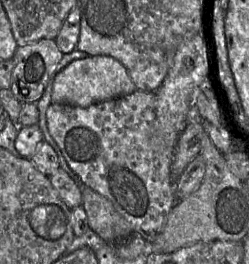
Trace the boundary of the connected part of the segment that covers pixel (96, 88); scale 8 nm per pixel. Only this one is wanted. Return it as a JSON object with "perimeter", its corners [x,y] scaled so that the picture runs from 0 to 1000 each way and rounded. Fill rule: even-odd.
{"perimeter":[[[426,208],[349,212],[277,239],[225,288],[209,333],[209,390],[353,405],[386,390],[530,356],[550,341],[502,250]]]}

